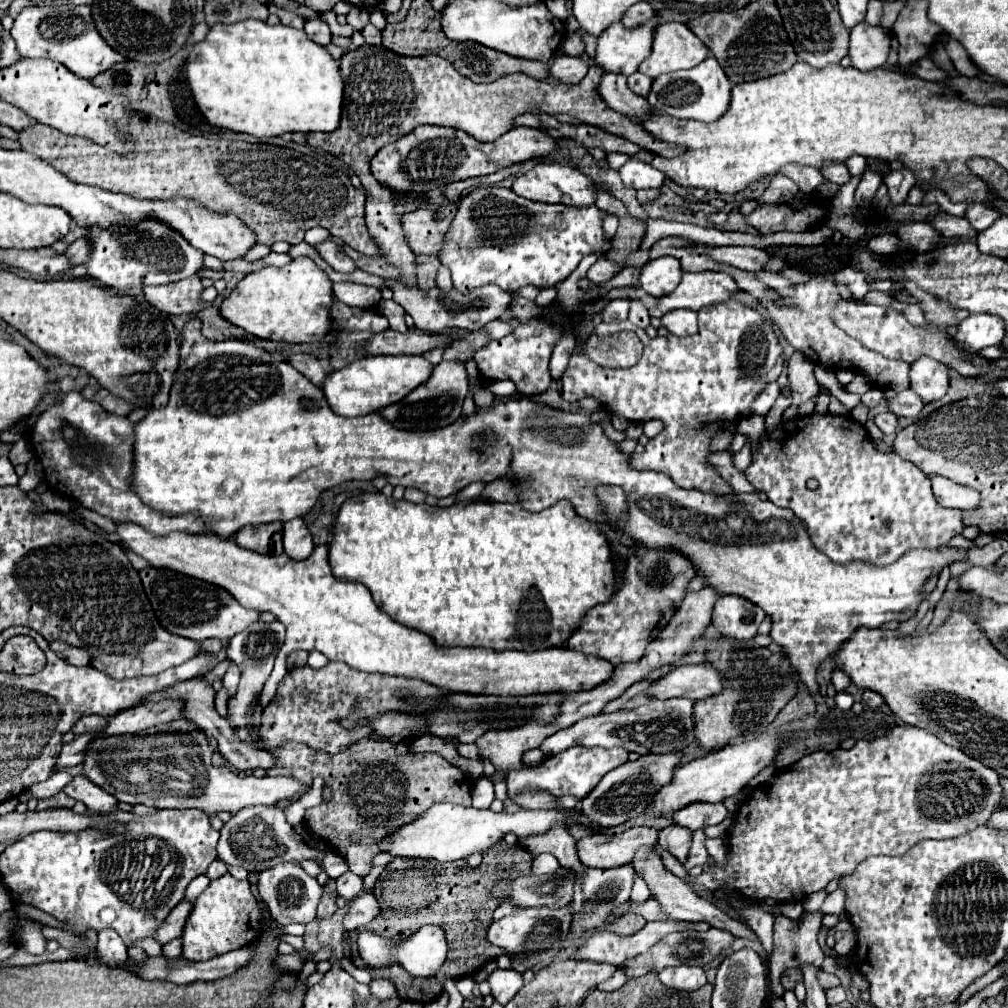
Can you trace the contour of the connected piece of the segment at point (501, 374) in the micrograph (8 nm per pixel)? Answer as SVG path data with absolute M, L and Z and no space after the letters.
M537 318L529 320L527 324L519 324L517 320L505 320L505 322L509 322L515 332L501 340L493 340L485 348L475 352L473 358L477 360L479 372L489 380L511 380L517 386L517 392L523 396L545 392L551 384L551 374L549 374L551 350L559 340L559 336L563 334L563 330L571 328L571 320L563 326L551 324L547 320L537 320Z

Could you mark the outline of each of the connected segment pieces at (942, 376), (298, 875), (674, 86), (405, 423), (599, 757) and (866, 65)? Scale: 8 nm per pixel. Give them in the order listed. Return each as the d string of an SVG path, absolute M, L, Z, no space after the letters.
M923 356L911 364L909 380L911 380L911 390L917 392L923 402L929 404L947 394L949 370L939 366L939 362L935 362L933 358Z
M281 862L273 868L259 872L257 890L259 890L261 900L269 908L271 918L279 926L287 926L291 922L301 922L301 924L311 922L315 918L315 910L317 910L319 898L323 894L323 888L319 886L319 882L315 878L311 878L297 862Z
M711 56L695 68L677 70L677 72L671 72L671 74L657 76L653 80L653 86L651 86L647 100L653 106L653 110L657 110L661 114L669 114L669 116L675 116L675 118L687 118L687 120L715 122L729 108L731 88L733 88L733 84L725 76L719 62L715 62L715 58Z
M443 360L439 366L435 366L435 372L431 378L415 388L411 394L403 398L403 402L391 404L381 410L381 416L385 416L389 422L393 422L401 430L435 430L449 426L461 416L463 400L469 392L469 374L465 370L463 362L457 360Z
M571 746L555 756L545 758L539 766L531 768L525 766L525 770L515 770L507 774L507 784L509 784L509 798L517 796L523 788L533 786L533 788L541 788L551 792L553 796L577 796L577 798L585 798L587 792L591 792L591 788L595 788L599 784L599 780L613 770L615 766L621 766L623 762L627 762L627 750L625 748L587 748L587 746Z
M861 22L855 28L851 28L849 58L855 68L873 70L885 66L889 48L891 48L891 38L881 26L871 26L867 22Z

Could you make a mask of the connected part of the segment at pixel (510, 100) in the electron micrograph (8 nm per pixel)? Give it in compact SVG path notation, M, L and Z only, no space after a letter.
M361 46L357 50L349 50L341 58L341 74L345 80L345 100L343 100L343 116L341 126L335 132L311 132L307 134L307 142L315 148L321 148L337 158L343 158L359 176L365 194L365 220L369 234L383 248L383 258L397 266L405 274L405 284L415 286L415 254L407 246L405 232L401 228L401 216L393 202L393 192L381 186L371 170L371 158L387 144L399 140L409 134L413 128L423 124L451 126L461 128L477 140L493 142L511 130L513 120L527 112L543 112L549 116L569 114L585 124L593 124L599 128L607 128L607 132L615 136L623 136L629 142L665 158L673 158L681 152L679 146L657 140L649 134L639 120L623 116L611 110L599 96L597 88L603 78L603 68L597 64L591 66L589 74L579 84L567 84L557 80L535 80L527 74L511 74L507 78L499 78L491 84L475 84L463 78L451 62L439 56L421 56L421 58L403 58L391 54L381 46Z

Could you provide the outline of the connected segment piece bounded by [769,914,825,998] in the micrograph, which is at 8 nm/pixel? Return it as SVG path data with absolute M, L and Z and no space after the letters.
M777 914L775 916L775 932L773 932L773 956L771 956L771 962L769 962L769 986L771 986L771 992L775 996L783 996L783 990L781 990L781 982L779 982L779 976L783 970L787 968L795 968L795 966L801 966L801 964L811 964L811 966L817 966L821 968L823 964L823 950L817 942L817 934L821 930L821 918L823 914L803 914L803 918L799 922L793 922L784 915Z

